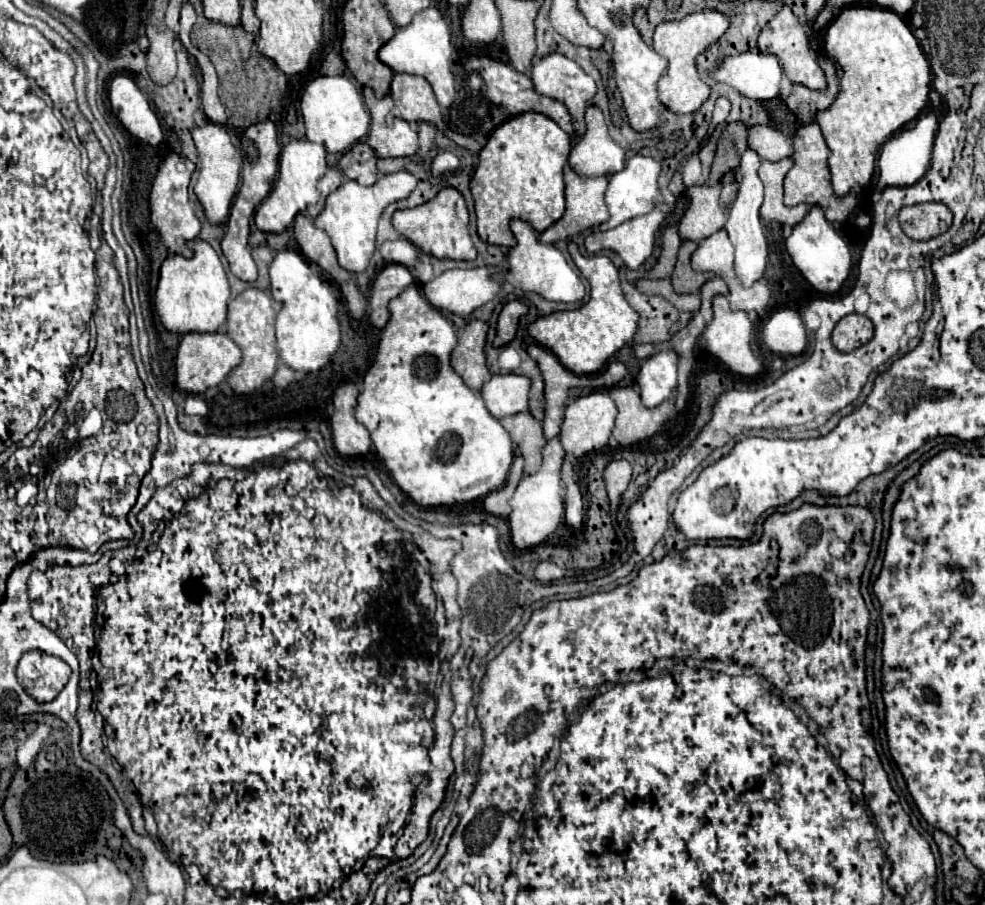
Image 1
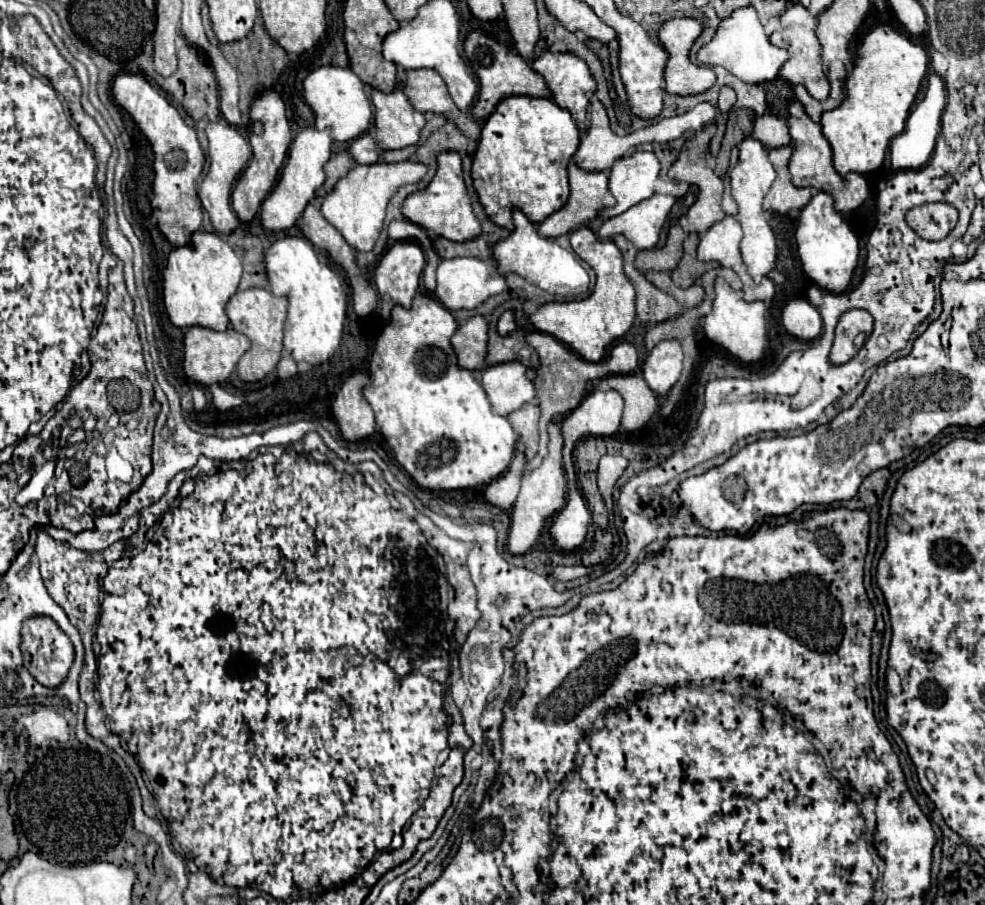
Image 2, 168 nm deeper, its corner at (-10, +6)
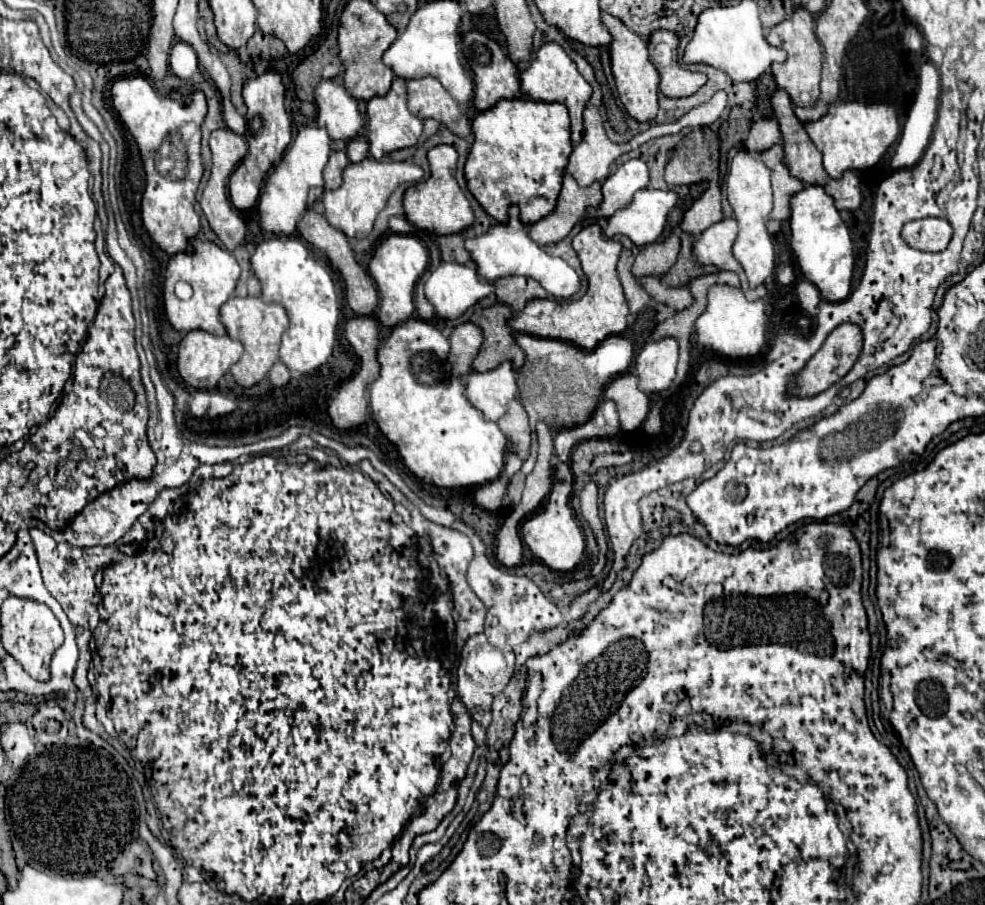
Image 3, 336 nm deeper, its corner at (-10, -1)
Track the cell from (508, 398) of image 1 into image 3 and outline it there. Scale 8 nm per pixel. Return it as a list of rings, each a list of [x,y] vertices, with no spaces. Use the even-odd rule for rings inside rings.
[[[502,363],[494,371],[470,373],[466,381],[466,397],[478,407],[488,421],[498,421],[506,411],[508,403],[516,399],[518,383],[512,363]]]

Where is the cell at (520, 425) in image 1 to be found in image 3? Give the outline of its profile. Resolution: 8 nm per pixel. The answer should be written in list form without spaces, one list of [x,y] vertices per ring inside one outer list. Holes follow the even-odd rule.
[[[518,399],[510,403],[508,413],[498,421],[502,427],[502,433],[508,437],[509,451],[515,453],[522,461],[528,459],[530,455],[530,423],[528,423],[528,413],[522,407]]]

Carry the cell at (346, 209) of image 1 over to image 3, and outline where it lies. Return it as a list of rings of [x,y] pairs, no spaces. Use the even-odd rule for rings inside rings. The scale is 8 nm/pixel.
[[[364,159],[360,163],[350,163],[344,171],[344,183],[334,191],[324,191],[324,217],[328,223],[342,231],[348,239],[364,239],[374,229],[378,213],[386,207],[388,197],[402,183],[418,183],[424,177],[424,171],[410,161],[376,161]]]

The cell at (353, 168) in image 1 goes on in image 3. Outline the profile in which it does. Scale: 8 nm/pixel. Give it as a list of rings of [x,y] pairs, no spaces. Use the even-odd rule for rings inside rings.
[[[358,139],[350,141],[348,147],[346,147],[346,155],[348,155],[348,159],[350,159],[352,163],[364,161],[364,159],[368,157],[368,151],[370,151],[370,145],[368,145],[366,141],[358,141]]]

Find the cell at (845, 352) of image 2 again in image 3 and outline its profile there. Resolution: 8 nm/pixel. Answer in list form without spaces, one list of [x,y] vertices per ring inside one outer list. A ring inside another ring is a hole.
[[[842,323],[838,325],[826,339],[826,343],[822,345],[822,349],[814,355],[814,359],[810,359],[810,363],[806,363],[806,371],[802,371],[802,375],[798,375],[798,383],[796,383],[796,393],[798,395],[816,395],[820,391],[826,391],[830,385],[838,383],[856,363],[860,351],[862,351],[862,343],[864,343],[864,335],[860,325],[856,323]]]

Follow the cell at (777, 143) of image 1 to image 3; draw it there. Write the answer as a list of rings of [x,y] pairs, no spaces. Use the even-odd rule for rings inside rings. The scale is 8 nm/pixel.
[[[760,119],[760,121],[752,123],[750,135],[744,145],[748,151],[762,153],[762,151],[778,145],[780,141],[782,141],[782,135],[780,135],[778,121],[776,119]]]

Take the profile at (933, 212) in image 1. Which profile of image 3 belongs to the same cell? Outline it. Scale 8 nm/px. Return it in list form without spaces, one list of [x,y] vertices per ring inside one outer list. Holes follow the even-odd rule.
[[[924,217],[902,227],[902,239],[920,251],[944,251],[952,233],[952,225],[942,217]]]

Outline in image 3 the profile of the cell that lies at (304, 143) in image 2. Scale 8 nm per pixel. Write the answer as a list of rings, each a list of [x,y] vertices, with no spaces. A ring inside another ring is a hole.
[[[302,127],[290,147],[284,151],[282,161],[266,177],[262,195],[258,199],[260,227],[276,235],[290,235],[296,229],[296,223],[302,219],[308,205],[310,187],[324,185],[322,169],[330,157],[330,137],[320,127]]]

